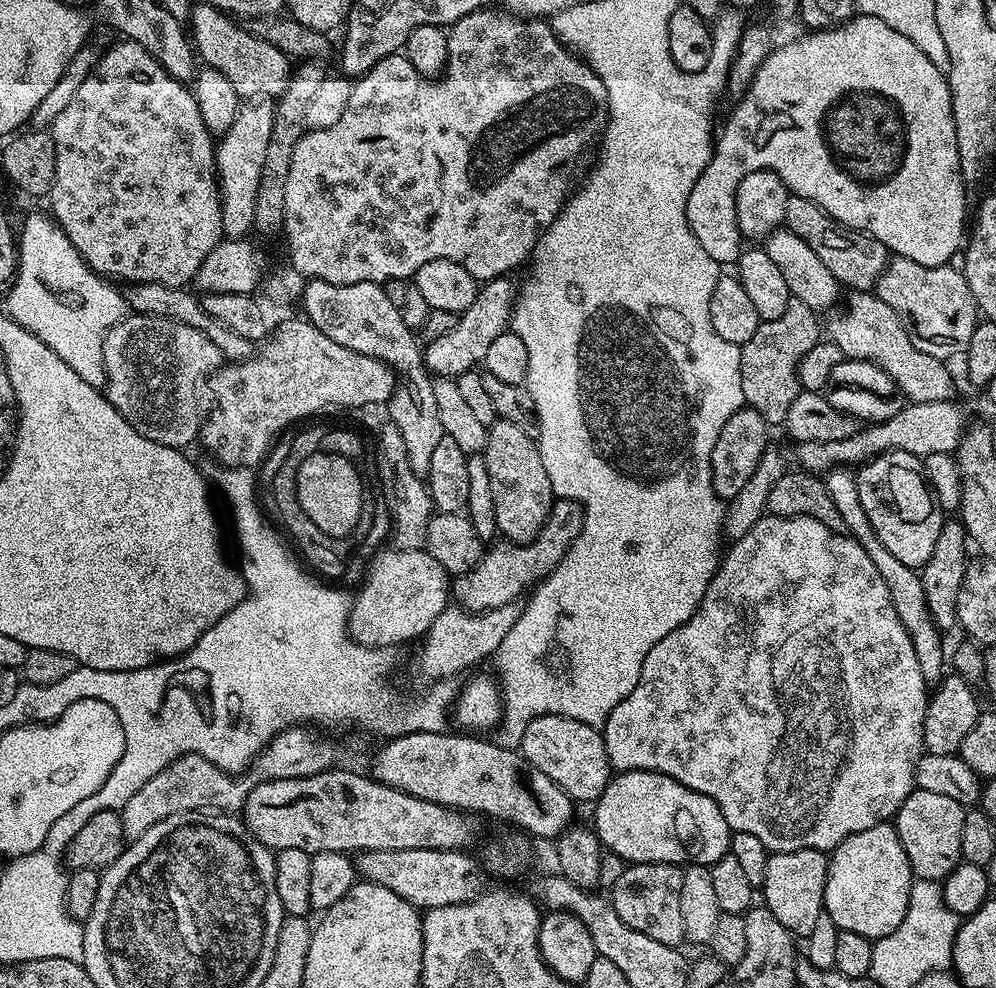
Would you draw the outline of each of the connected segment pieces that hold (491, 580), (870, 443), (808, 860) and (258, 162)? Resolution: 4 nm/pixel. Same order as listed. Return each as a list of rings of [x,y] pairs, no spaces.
[[[557,499],[552,505],[548,521],[542,526],[542,530],[538,530],[538,534],[529,544],[493,543],[471,572],[455,577],[450,588],[455,603],[473,613],[488,612],[492,608],[501,608],[517,601],[524,590],[526,592],[539,584],[559,566],[570,546],[578,538],[583,524],[584,509],[579,504],[574,503],[573,500]]]
[[[952,400],[938,402],[905,403],[890,419],[883,422],[872,422],[861,427],[850,438],[842,438],[838,442],[806,442],[797,443],[796,460],[801,469],[813,474],[827,474],[833,468],[841,466],[859,466],[867,464],[875,456],[884,452],[905,452],[921,458],[930,454],[943,452],[955,453],[960,439],[964,437],[966,423],[964,412]]]
[[[813,848],[774,852],[766,862],[766,878],[762,895],[763,903],[786,926],[793,937],[807,938],[814,929],[818,914],[824,911],[824,887],[828,877],[829,857]]]
[[[241,103],[238,118],[234,118],[234,126],[230,126],[230,130],[219,137],[215,145],[222,230],[229,240],[239,240],[253,231],[256,222],[254,206],[258,202],[258,182],[262,182],[262,166],[266,162],[266,148],[270,146],[270,132],[274,130],[275,117],[271,103]]]

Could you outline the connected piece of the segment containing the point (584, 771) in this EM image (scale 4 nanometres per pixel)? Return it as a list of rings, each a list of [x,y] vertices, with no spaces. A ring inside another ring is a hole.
[[[539,716],[526,726],[519,751],[546,778],[550,778],[573,801],[588,800],[594,802],[606,790],[614,769],[604,745],[604,737],[600,728],[592,728],[586,722],[578,722],[565,716]]]

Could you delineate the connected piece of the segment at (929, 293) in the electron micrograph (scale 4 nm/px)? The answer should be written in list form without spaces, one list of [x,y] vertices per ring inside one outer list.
[[[893,255],[885,266],[884,273],[878,278],[874,294],[882,302],[886,302],[886,306],[890,306],[890,310],[894,310],[894,314],[900,316],[902,326],[910,334],[910,342],[914,342],[914,346],[918,346],[918,350],[945,362],[951,361],[951,356],[958,355],[957,357],[959,357],[961,354],[967,353],[970,338],[978,323],[978,309],[974,294],[970,294],[970,286],[961,269],[948,264],[918,266],[918,262],[910,262],[910,258]]]

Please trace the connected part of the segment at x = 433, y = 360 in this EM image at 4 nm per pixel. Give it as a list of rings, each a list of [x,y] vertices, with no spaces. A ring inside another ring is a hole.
[[[496,277],[483,283],[471,306],[457,317],[454,329],[425,345],[424,366],[431,375],[439,379],[455,379],[483,363],[491,343],[500,333],[507,331],[511,323],[511,311],[516,301],[516,286],[510,281],[509,277]]]

